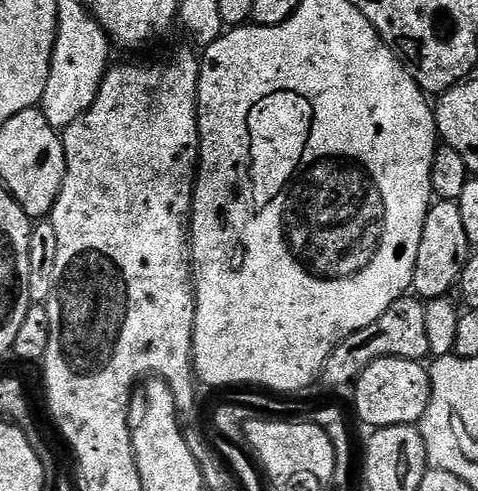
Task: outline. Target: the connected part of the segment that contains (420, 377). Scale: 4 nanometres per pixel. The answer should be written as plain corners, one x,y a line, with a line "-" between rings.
378,358
362,370
362,374
355,382
356,391
356,412
364,424
369,424
369,429
389,428
399,424
419,425
420,420
426,414
426,406
430,402
432,393
432,378
429,369
419,360
407,360
406,358

